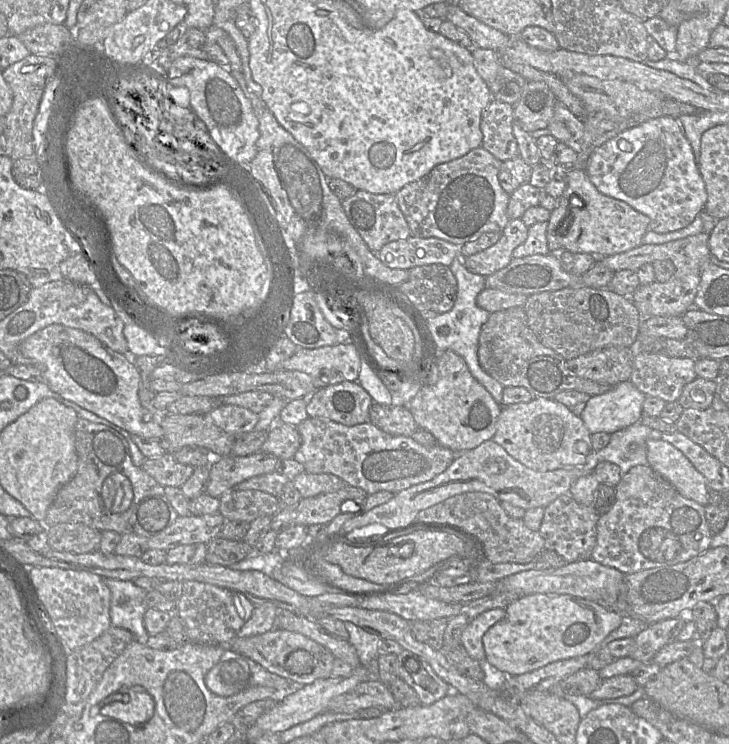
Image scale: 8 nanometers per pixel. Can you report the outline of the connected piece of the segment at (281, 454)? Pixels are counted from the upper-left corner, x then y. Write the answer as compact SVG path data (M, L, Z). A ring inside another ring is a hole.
M276 422L268 432L260 451L274 455L280 460L286 460L294 457L300 444L301 436L297 426Z

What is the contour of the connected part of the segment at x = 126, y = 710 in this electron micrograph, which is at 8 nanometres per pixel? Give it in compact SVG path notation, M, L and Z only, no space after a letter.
M142 687L129 689L129 701L112 701L100 708L100 714L122 722L139 725L148 722L154 715L155 703L152 696Z

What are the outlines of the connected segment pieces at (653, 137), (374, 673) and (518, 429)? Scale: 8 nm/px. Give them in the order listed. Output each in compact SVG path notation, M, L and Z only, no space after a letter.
M661 116L628 128L594 150L588 160L587 175L599 192L621 200L647 215L650 228L657 233L680 230L704 211L705 183L695 162L693 149L676 118Z
M352 622L344 624L348 632L348 641L355 648L360 664L368 670L369 680L380 681L378 670L380 636L369 633Z
M547 398L502 406L492 440L515 460L540 472L583 466L588 455L594 451L591 433L581 417L573 414L564 404Z

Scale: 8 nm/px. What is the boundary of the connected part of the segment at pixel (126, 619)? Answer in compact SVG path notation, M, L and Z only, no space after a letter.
M104 579L111 591L111 626L130 631L134 638L146 644L149 634L145 629L143 617L147 611L145 596L148 591L133 581Z

